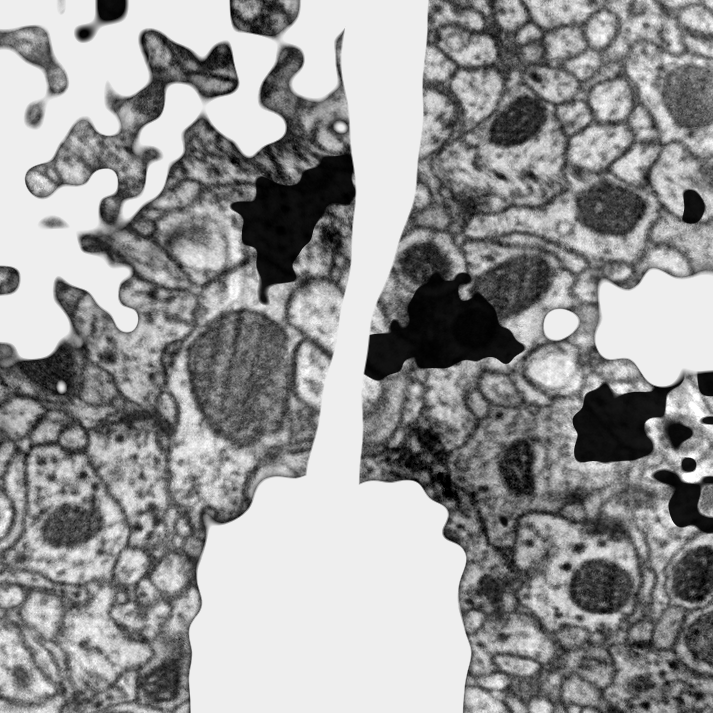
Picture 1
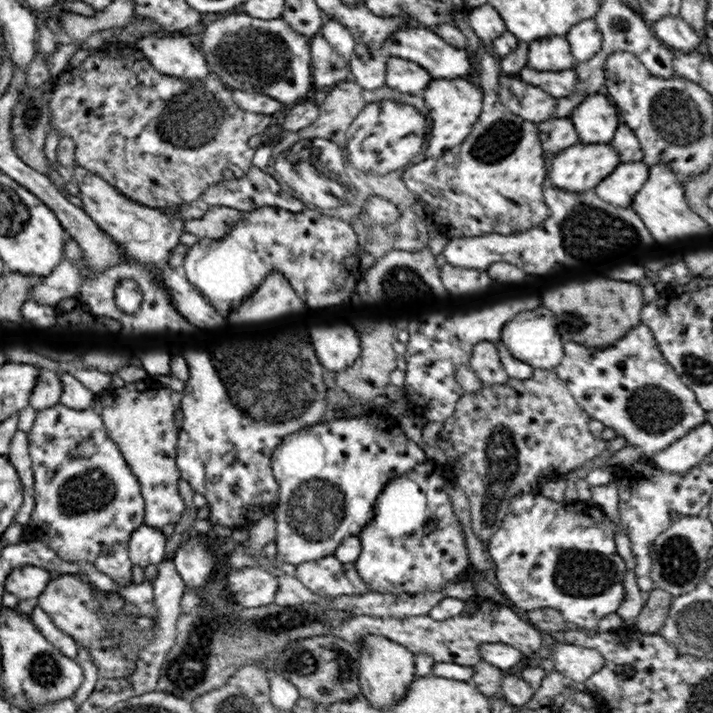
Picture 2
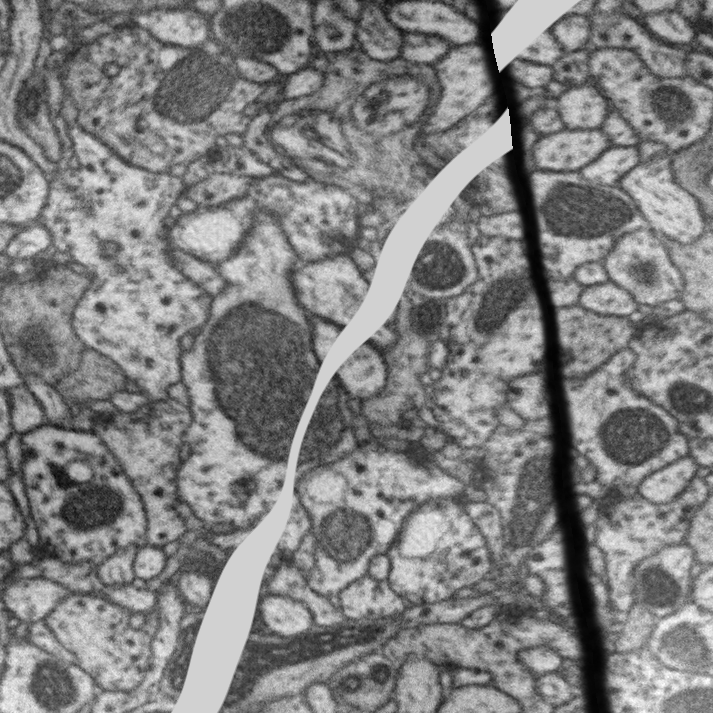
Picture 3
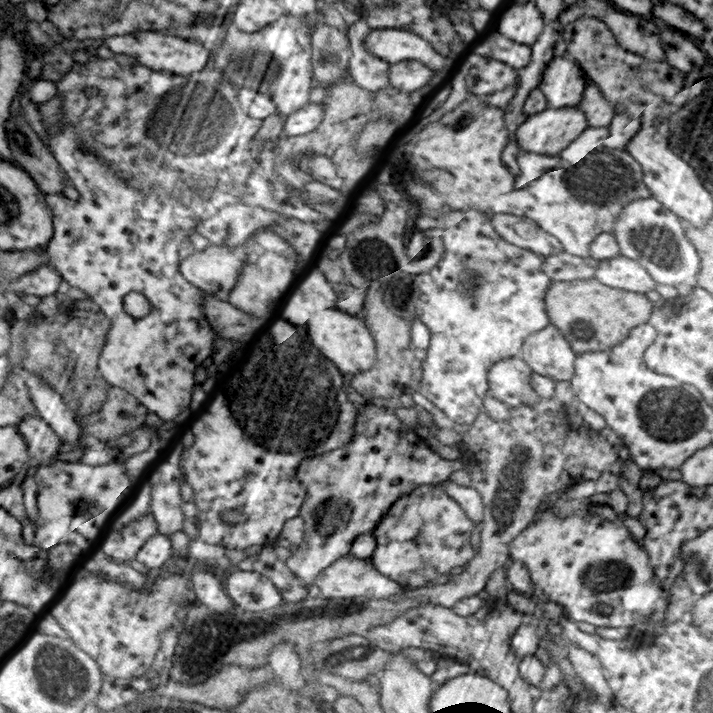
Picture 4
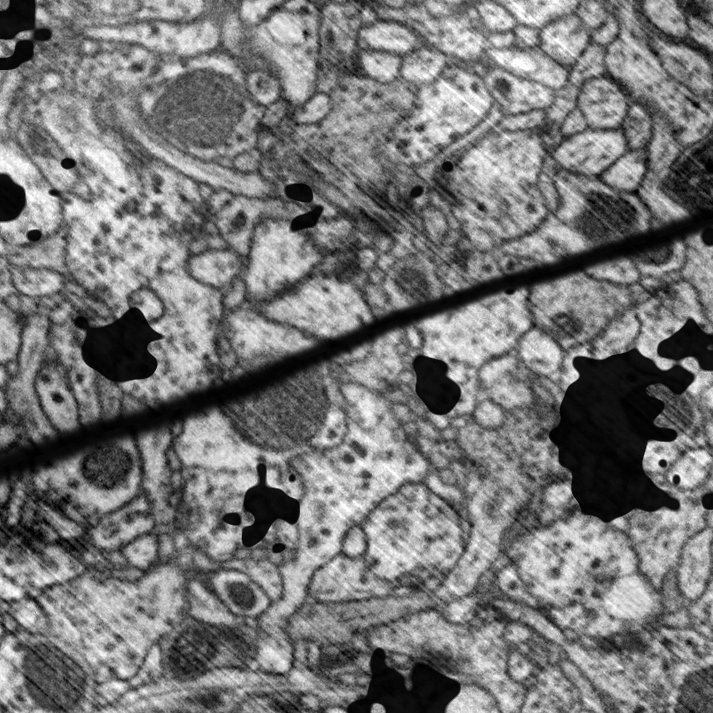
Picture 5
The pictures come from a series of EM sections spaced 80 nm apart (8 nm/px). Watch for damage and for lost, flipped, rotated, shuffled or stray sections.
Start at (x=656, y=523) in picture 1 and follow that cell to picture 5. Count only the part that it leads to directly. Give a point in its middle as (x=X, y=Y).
(x=666, y=517)

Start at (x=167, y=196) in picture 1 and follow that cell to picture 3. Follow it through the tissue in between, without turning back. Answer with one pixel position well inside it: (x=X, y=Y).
(x=215, y=190)

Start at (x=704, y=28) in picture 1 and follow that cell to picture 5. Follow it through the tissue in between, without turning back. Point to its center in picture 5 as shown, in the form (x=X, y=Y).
(x=662, y=9)

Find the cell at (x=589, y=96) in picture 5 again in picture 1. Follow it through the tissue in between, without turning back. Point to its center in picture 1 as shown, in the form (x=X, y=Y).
(x=612, y=101)

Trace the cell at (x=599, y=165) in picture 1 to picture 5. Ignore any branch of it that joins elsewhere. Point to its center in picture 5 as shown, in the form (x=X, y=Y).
(x=590, y=152)

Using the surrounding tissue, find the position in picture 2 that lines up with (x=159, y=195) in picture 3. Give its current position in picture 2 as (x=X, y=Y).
(x=170, y=231)

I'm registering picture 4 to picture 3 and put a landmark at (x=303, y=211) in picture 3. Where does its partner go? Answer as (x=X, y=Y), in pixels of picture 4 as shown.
(x=304, y=247)

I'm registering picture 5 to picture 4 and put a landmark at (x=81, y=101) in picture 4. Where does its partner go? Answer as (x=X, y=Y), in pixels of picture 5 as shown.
(x=89, y=92)

